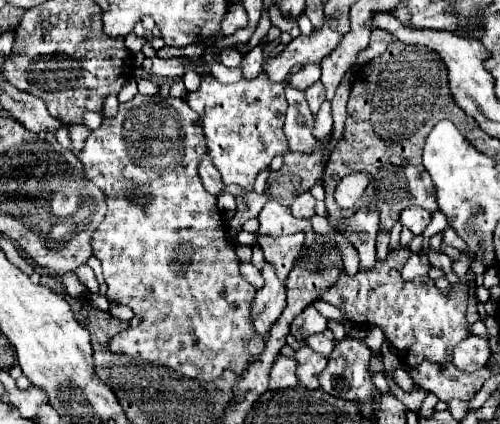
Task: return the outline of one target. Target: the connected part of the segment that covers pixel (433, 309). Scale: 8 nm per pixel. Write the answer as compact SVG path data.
M399 247L389 253L385 263L377 261L371 271L359 271L355 277L347 277L343 273L333 285L333 297L321 299L339 307L343 315L357 325L367 323L381 327L407 367L415 367L423 359L447 365L451 361L453 347L471 335L467 321L467 285L459 283L453 285L449 293L443 293L429 277L417 277L411 283L405 283L401 279L401 269L409 253L409 247Z

